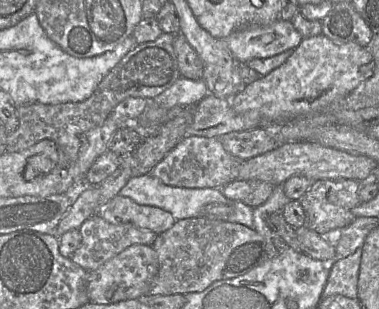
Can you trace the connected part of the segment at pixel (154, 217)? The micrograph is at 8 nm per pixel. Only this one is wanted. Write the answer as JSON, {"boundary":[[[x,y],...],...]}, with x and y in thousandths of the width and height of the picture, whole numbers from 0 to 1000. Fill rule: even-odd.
{"boundary":[[[317,628],[301,634],[272,670],[261,670],[256,693],[293,725],[343,722],[414,761],[451,738],[464,718],[443,683],[420,670],[369,663]]]}

